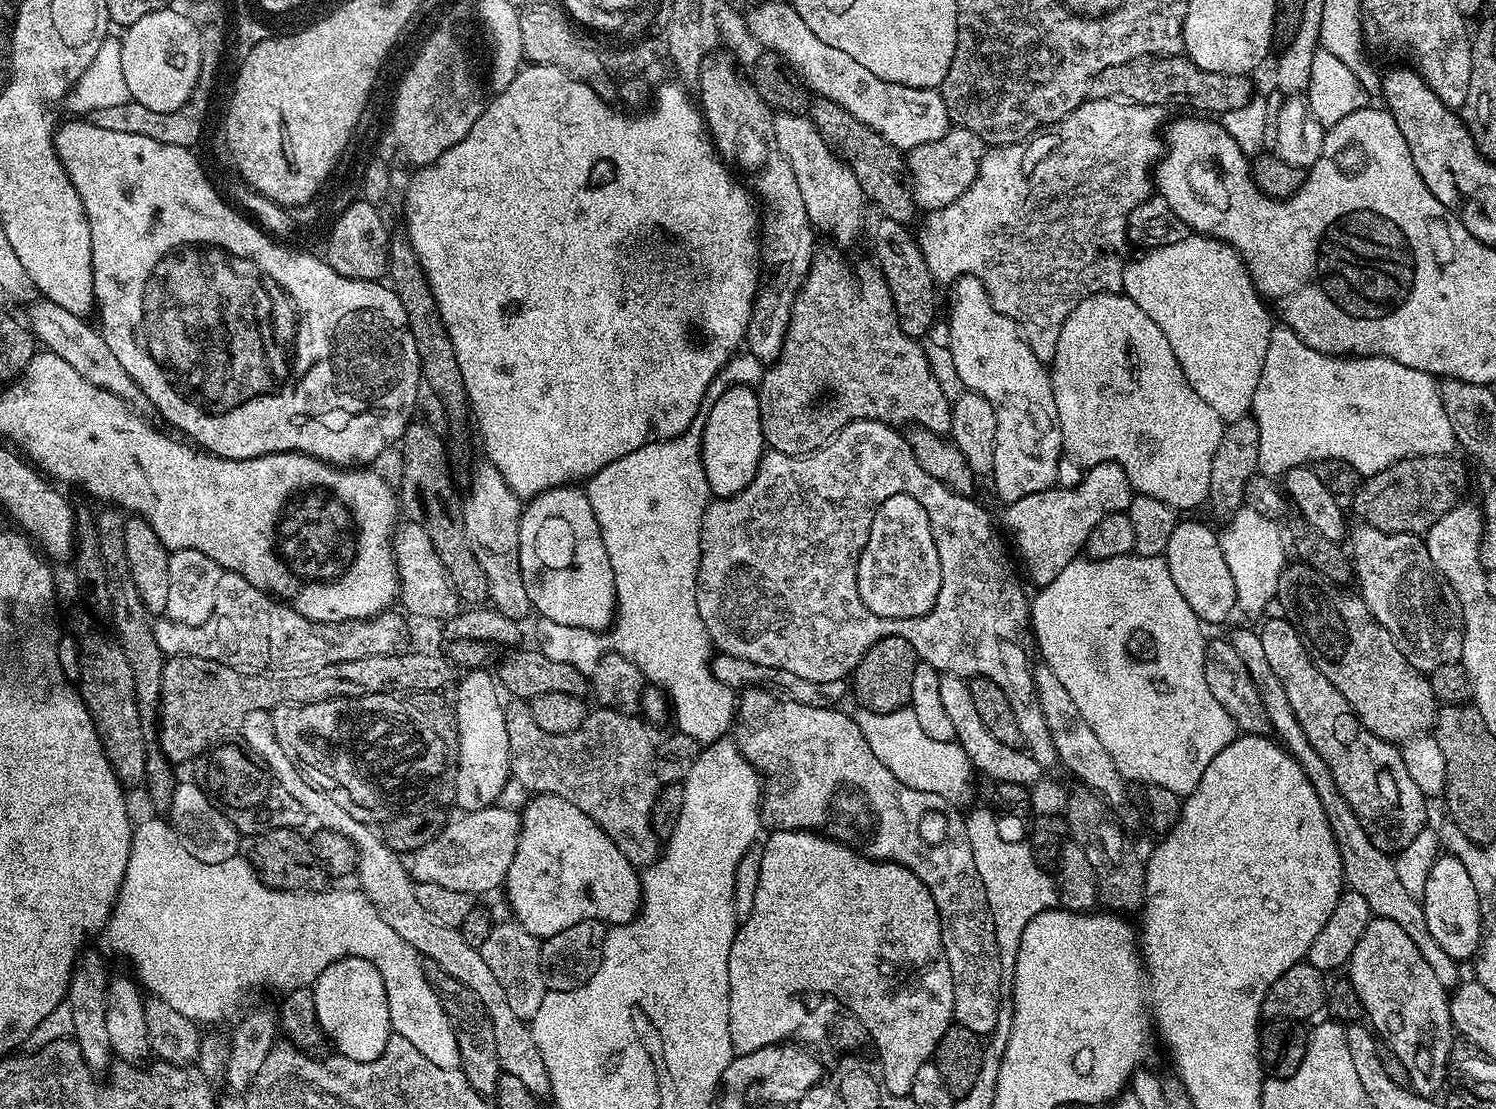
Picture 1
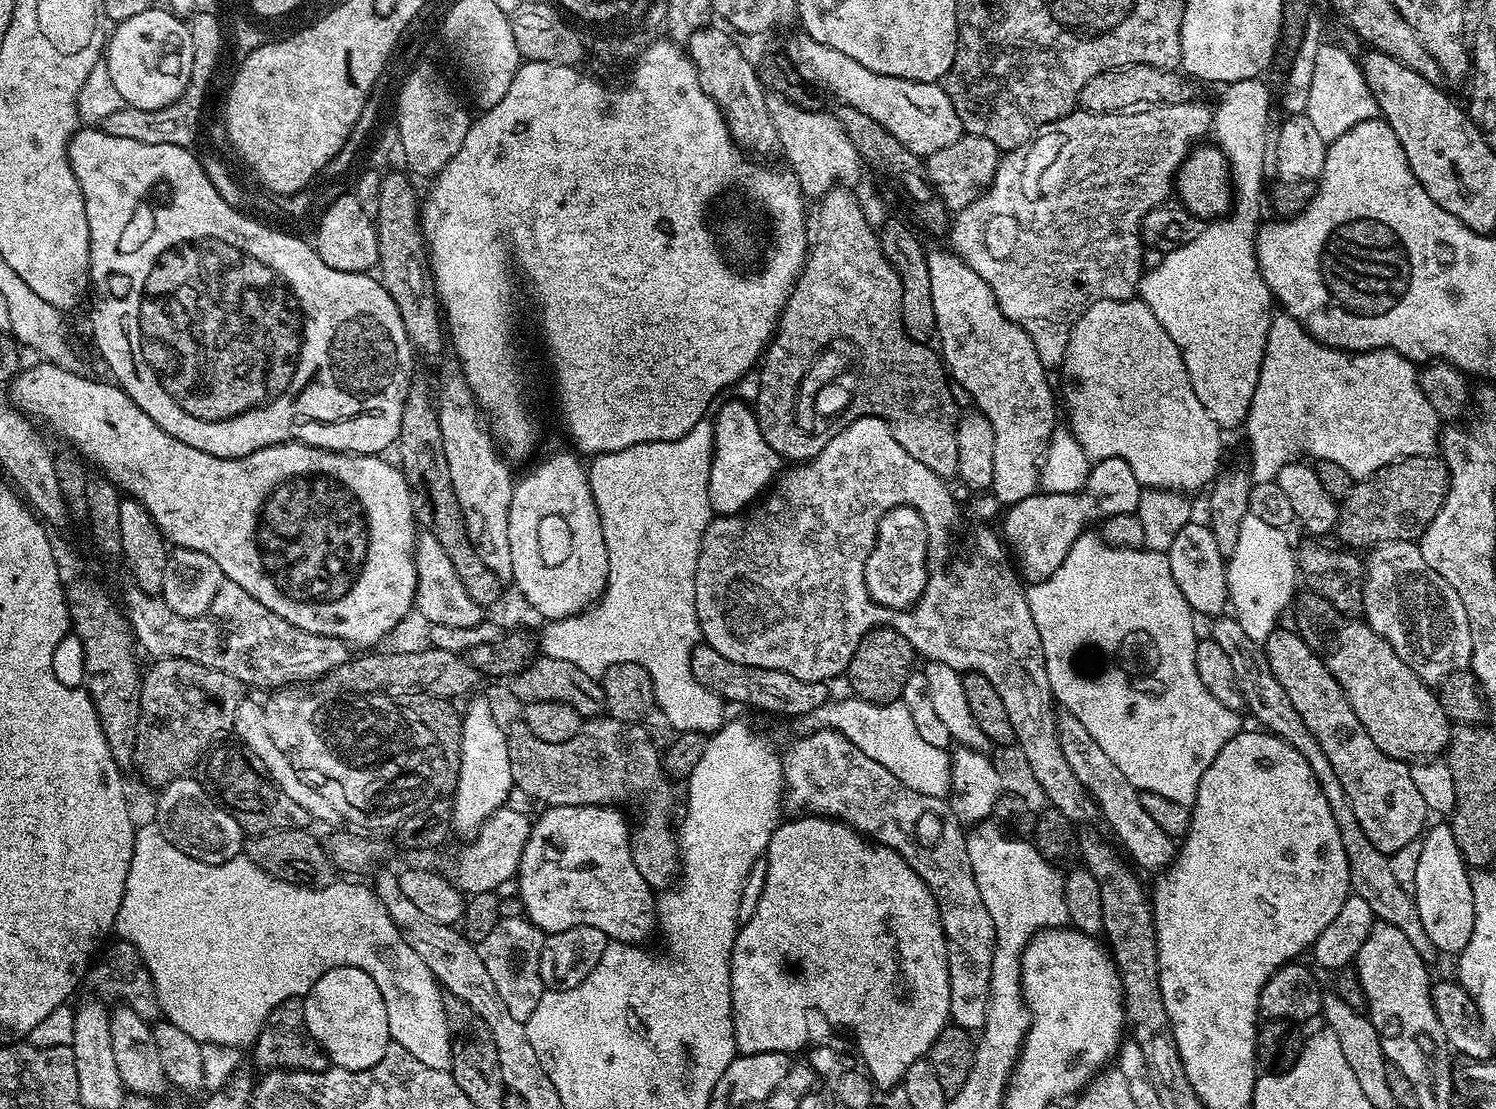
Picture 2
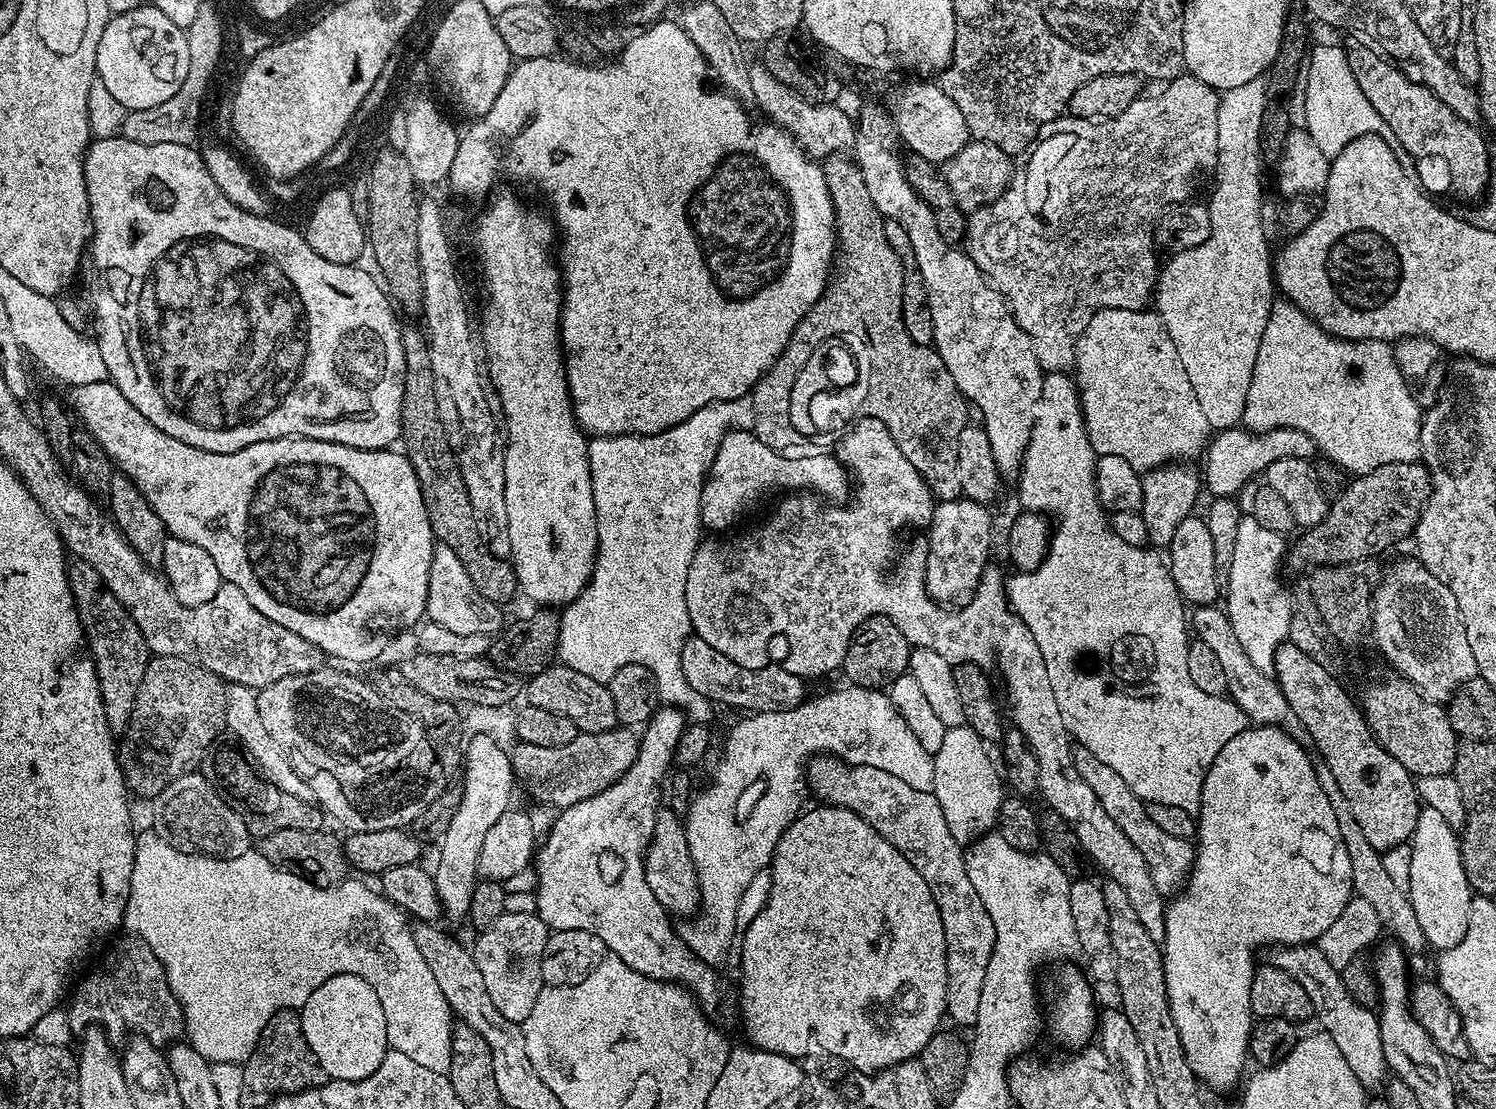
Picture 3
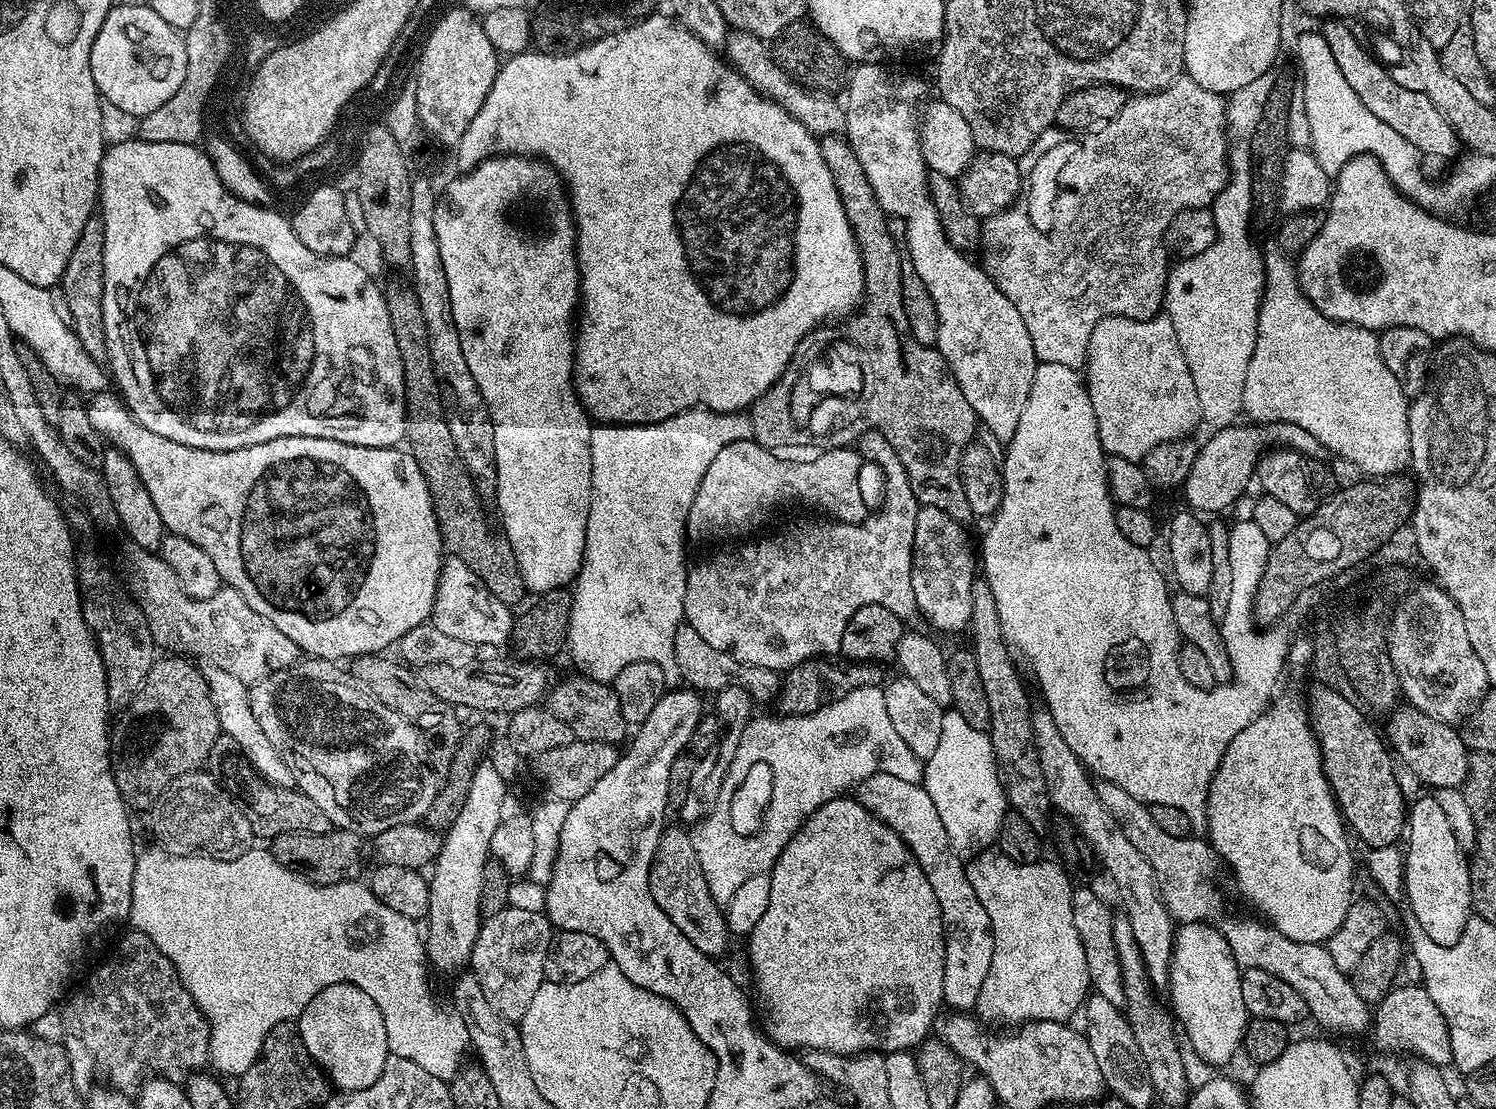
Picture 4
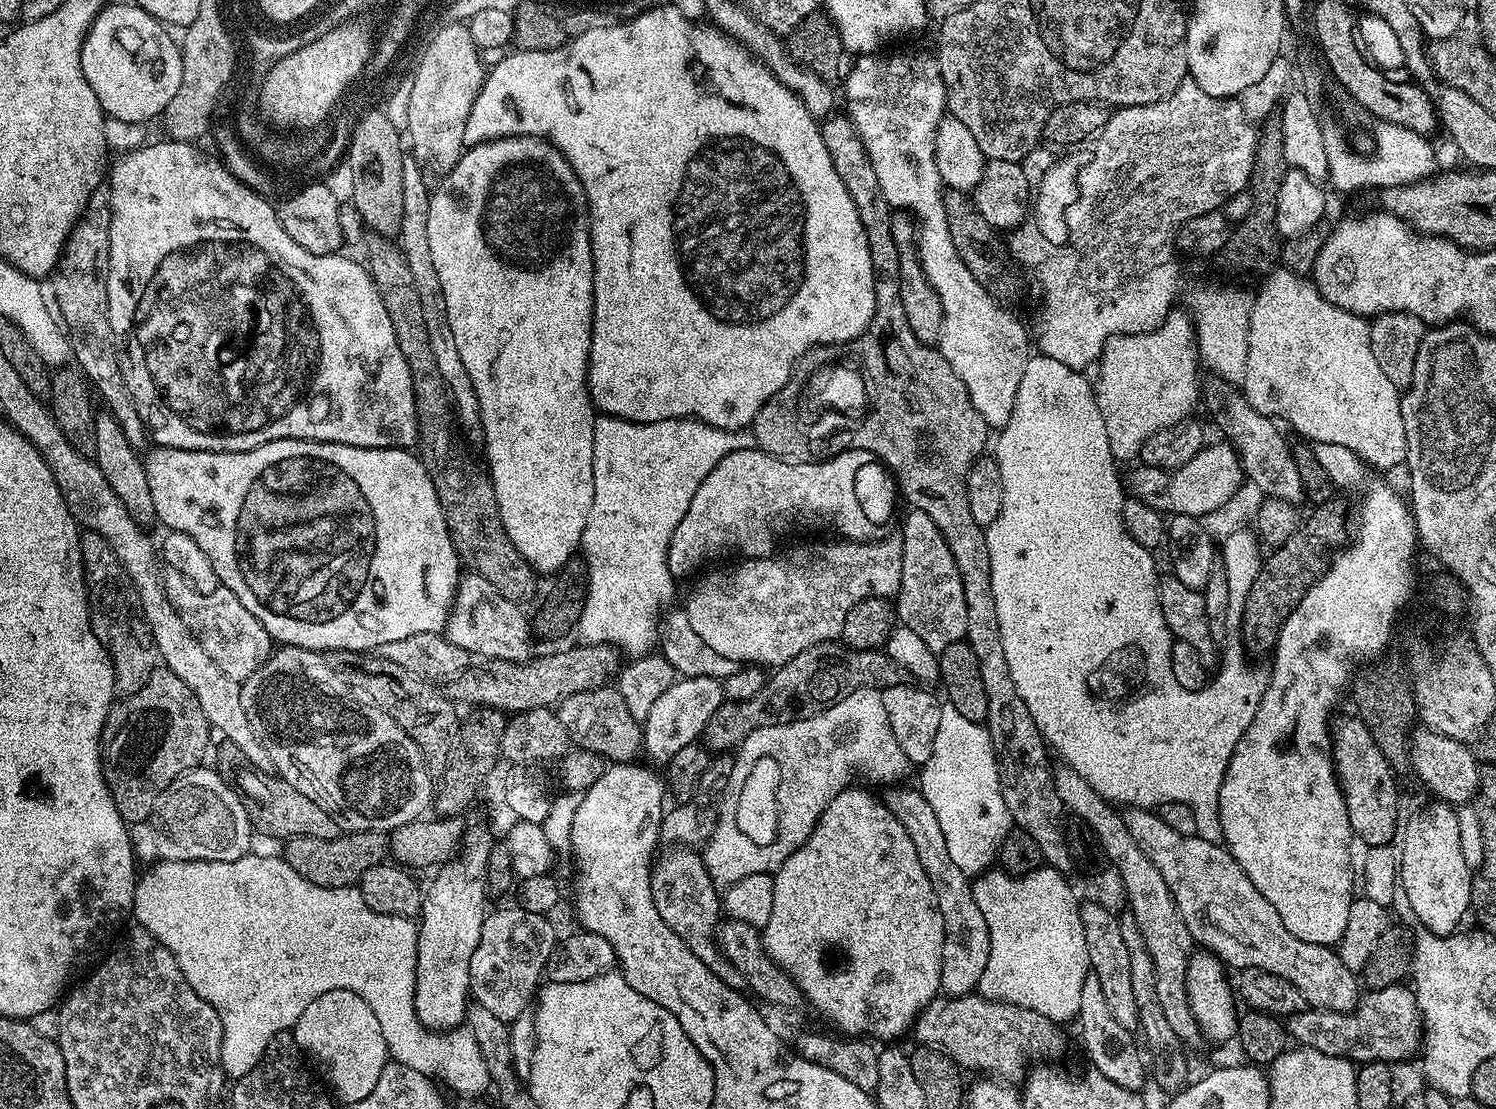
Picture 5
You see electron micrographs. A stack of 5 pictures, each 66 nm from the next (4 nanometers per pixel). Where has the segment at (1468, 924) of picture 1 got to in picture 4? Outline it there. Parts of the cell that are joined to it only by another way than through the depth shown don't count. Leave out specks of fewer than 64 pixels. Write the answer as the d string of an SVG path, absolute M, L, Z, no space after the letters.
M1435 795L1420 796L1416 801L1411 801L1410 811L1406 816L1406 851L1404 853L1404 896L1410 907L1410 915L1416 919L1418 926L1422 926L1422 930L1426 930L1426 934L1430 934L1430 938L1434 938L1434 942L1438 942L1438 946L1454 946L1454 942L1458 942L1458 938L1462 938L1462 934L1466 930L1466 922L1474 915L1474 905L1472 902L1472 879L1470 878L1470 860L1465 852L1458 846L1458 841L1454 839L1454 830L1450 830L1450 822L1446 818L1446 813L1442 810L1442 806L1438 806Z

